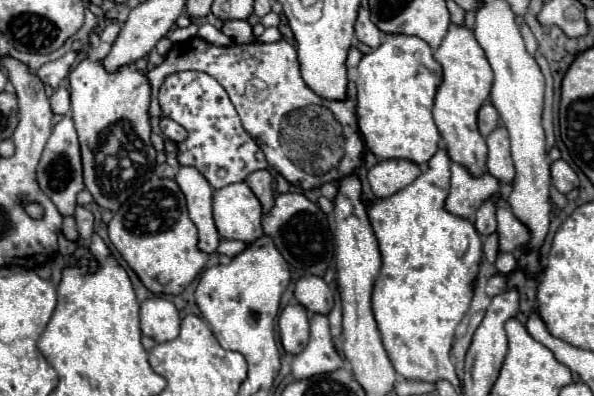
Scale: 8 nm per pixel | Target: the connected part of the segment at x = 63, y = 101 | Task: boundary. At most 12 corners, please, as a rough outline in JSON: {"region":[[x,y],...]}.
{"region":[[59,87],[51,95],[53,113],[69,113],[69,91]]}

